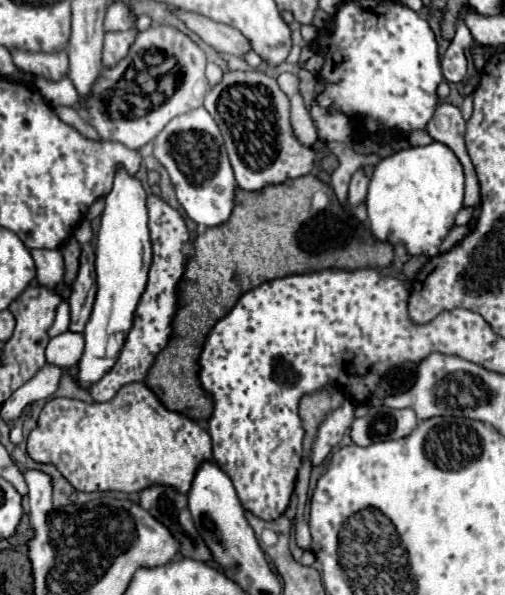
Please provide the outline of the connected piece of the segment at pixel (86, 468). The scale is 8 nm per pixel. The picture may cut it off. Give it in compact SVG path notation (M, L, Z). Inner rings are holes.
M143 382L125 384L113 400L103 404L85 404L69 398L49 400L39 414L37 428L29 434L27 452L37 462L55 464L79 492L143 492L149 484L169 484L169 488L187 494L197 468L213 458L211 436L207 430L201 430L201 426L191 418L167 410Z

